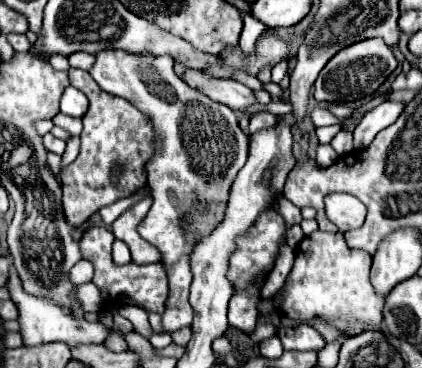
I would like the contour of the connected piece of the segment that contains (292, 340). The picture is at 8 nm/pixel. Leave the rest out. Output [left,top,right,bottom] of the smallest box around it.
[278,327,326,351]

